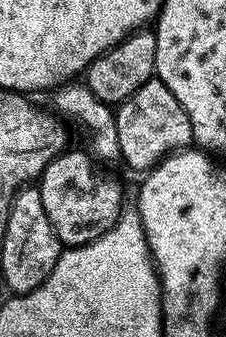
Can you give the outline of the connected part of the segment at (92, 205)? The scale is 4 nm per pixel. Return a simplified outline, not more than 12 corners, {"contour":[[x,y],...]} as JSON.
{"contour":[[88,152],[51,159],[43,211],[65,247],[111,231],[120,183]]}

